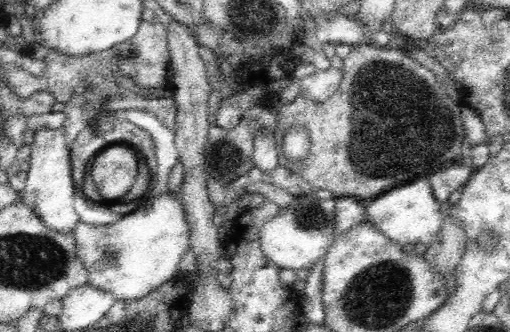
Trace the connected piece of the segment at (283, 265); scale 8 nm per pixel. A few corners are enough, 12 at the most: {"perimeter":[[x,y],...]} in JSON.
{"perimeter":[[294,197],[259,231],[280,269],[308,269],[337,236],[335,200]]}

